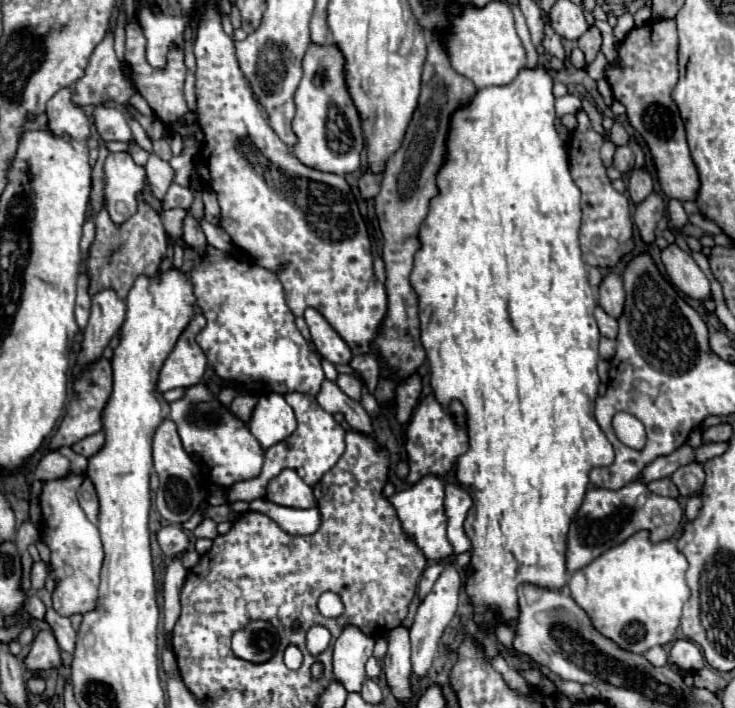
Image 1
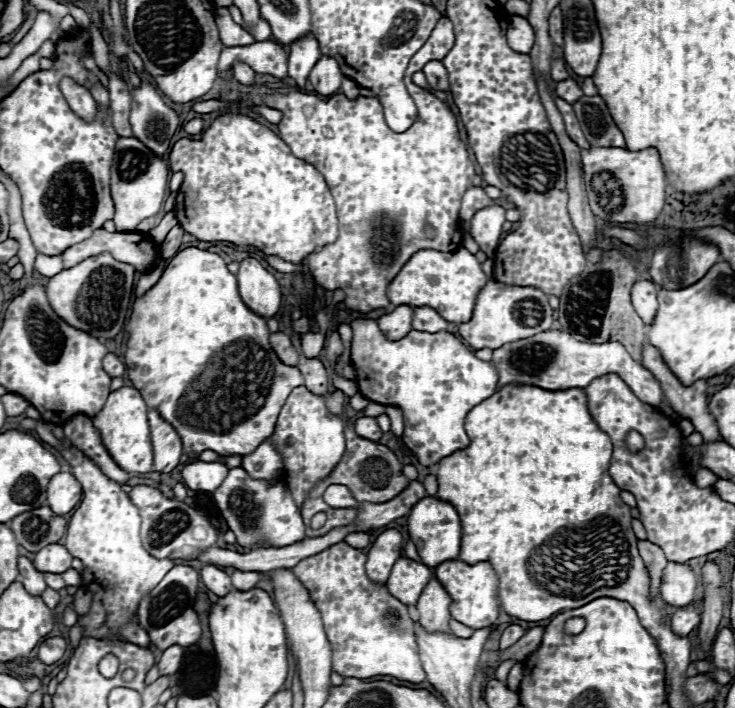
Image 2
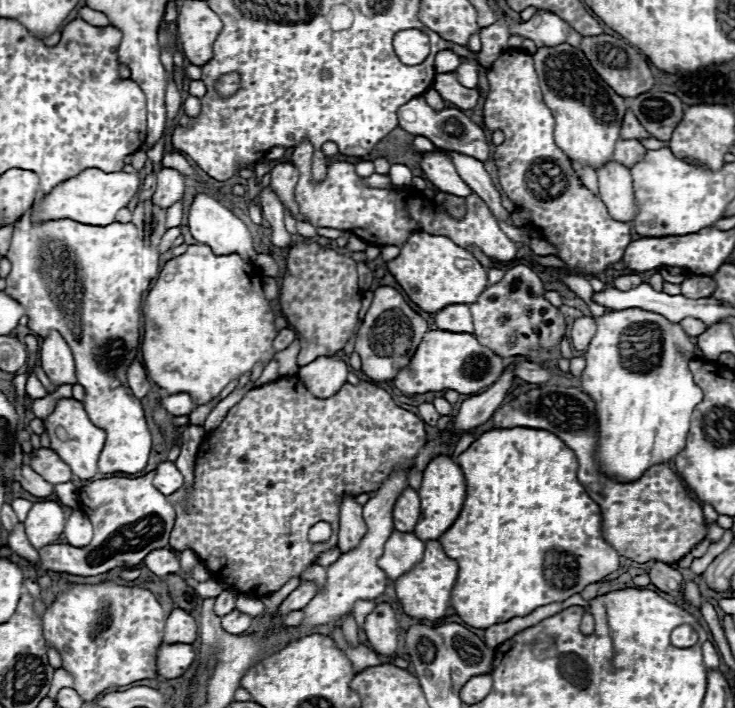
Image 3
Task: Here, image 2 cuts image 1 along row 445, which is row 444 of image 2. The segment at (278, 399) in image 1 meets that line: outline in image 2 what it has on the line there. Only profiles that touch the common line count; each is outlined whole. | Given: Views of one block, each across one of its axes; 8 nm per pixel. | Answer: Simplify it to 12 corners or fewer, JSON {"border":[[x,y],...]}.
{"border":[[270,438],[242,458],[250,478],[280,482],[282,456]]}

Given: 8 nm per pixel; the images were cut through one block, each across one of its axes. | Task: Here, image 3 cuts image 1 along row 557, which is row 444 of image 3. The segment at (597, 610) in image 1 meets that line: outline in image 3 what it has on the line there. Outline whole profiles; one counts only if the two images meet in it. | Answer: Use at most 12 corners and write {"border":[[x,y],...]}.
{"border":[[594,320],[582,390],[596,460],[632,482],[686,444],[702,402],[678,322]]}

